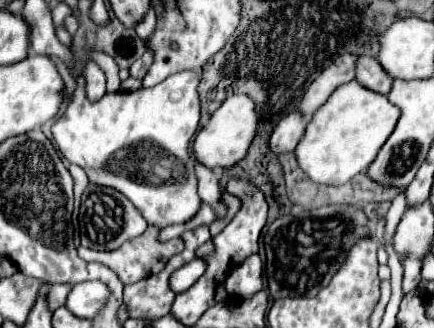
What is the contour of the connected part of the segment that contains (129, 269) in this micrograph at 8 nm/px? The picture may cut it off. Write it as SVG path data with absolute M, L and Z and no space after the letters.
M148 226L144 234L140 234L138 238L134 240L128 240L126 244L122 244L118 250L112 250L112 252L98 252L98 250L88 250L88 248L78 248L78 256L86 262L100 262L108 268L112 268L120 280L124 284L132 284L132 282L138 282L142 278L148 278L152 274L158 274L166 262L174 256L174 254L180 254L184 250L184 240L168 240L168 242L158 242L158 228L154 226Z

